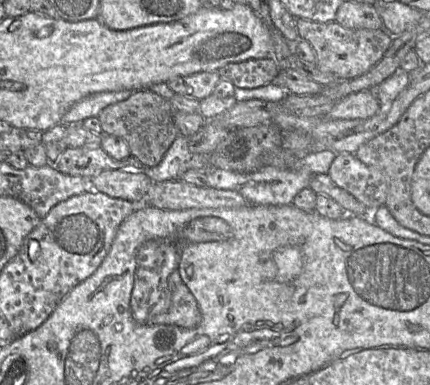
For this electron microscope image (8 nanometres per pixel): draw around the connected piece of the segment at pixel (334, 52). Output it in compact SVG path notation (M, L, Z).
M296 18L296 27L299 39L306 40L312 46L316 56L316 65L319 69L333 73L341 80L352 80L367 73L381 61L393 42L393 36L385 29L349 29L341 26L336 21L321 23Z

